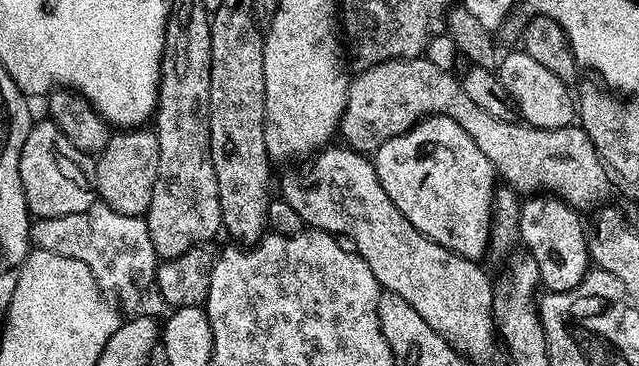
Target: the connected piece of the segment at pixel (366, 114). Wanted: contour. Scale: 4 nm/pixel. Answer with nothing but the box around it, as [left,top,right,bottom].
[339,57,610,209]

